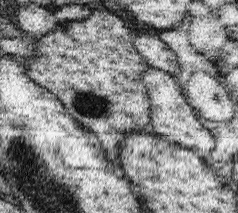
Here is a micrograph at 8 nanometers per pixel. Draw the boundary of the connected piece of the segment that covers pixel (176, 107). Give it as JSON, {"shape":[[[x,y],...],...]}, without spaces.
{"shape":[[[148,66],[143,75],[143,83],[147,88],[147,95],[151,104],[150,131],[159,135],[159,139],[169,143],[178,143],[197,152],[205,160],[214,148],[214,137],[198,119],[195,110],[187,103],[187,97],[177,83],[177,78],[166,71]]]}

